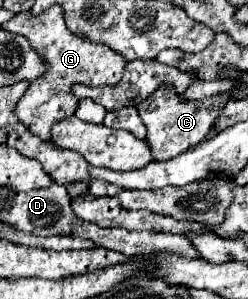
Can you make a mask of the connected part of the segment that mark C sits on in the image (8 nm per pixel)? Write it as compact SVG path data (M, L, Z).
M161 86L155 94L151 94L141 106L137 106L143 124L147 126L147 142L151 146L155 160L171 160L181 152L197 146L201 140L207 138L209 130L213 128L213 120L217 118L223 102L227 102L227 94L217 94L203 102L183 102L169 86Z

